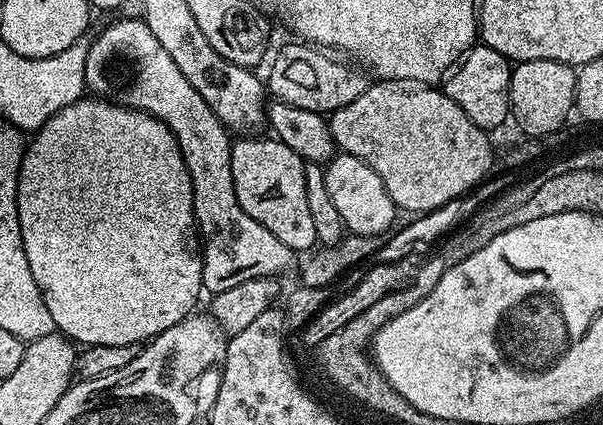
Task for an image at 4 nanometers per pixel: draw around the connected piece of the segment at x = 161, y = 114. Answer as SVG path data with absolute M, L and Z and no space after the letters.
M137 17L113 22L93 43L88 43L85 51L85 84L90 95L150 114L167 124L167 128L175 136L187 164L187 172L191 176L193 211L197 217L197 229L203 232L201 284L210 295L227 292L227 288L235 288L235 284L243 284L243 280L281 276L292 264L295 252L287 248L287 244L275 240L275 236L271 236L271 232L267 232L267 228L263 228L259 220L251 220L251 216L247 216L247 212L239 208L239 200L235 196L235 180L231 180L233 142L230 131L225 129L219 116L215 116L215 112L207 108L207 100L203 100L203 96L199 96L199 92L191 88L187 76L179 72L175 60L171 60L167 48L159 44L159 39L151 33L151 28L147 28L145 21Z

